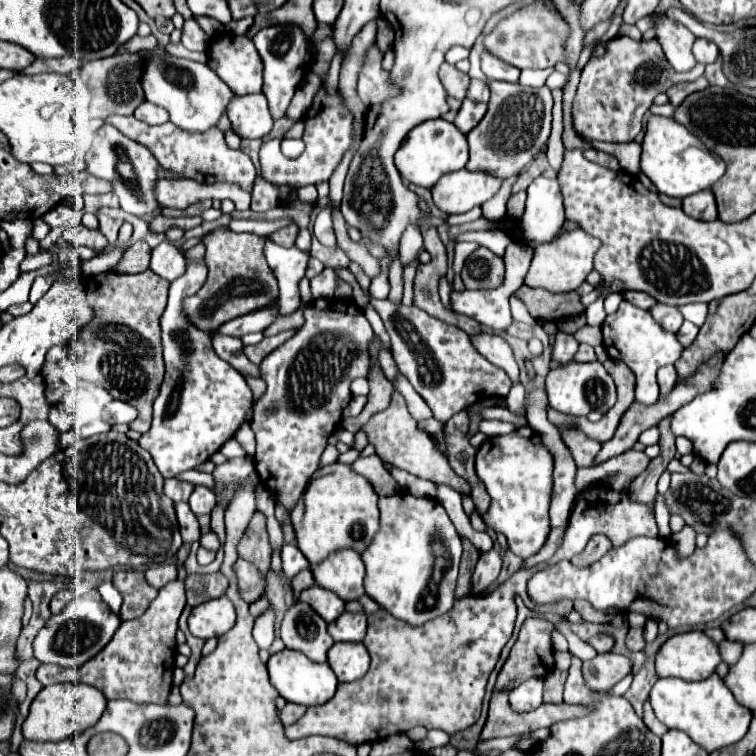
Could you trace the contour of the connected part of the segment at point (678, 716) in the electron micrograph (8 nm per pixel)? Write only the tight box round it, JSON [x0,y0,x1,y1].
[649,674,751,752]

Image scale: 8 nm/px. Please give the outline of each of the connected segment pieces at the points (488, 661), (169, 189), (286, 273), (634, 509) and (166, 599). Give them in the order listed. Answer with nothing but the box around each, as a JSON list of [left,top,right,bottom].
[[285,564,543,744],[157,178,251,210],[265,238,309,314],[545,486,659,566],[77,580,185,704]]

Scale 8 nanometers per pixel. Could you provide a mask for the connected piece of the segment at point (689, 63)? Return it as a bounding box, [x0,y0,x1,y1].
[635,16,697,72]

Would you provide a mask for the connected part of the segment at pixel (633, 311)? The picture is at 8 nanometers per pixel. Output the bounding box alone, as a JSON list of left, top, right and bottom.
[603,300,685,406]

